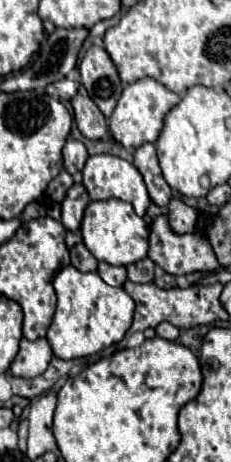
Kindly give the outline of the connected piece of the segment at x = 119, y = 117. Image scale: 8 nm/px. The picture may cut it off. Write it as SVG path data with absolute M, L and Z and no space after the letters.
M140 78L134 84L124 86L122 96L110 116L110 134L112 138L122 144L124 148L138 148L146 142L156 142L160 130L162 130L162 120L166 112L180 102L180 96L172 90L168 90L164 84L160 84L154 78Z

